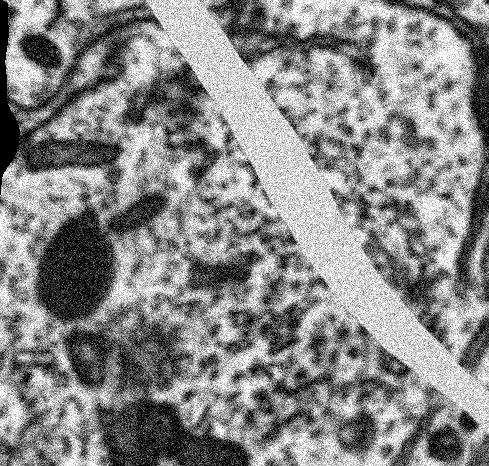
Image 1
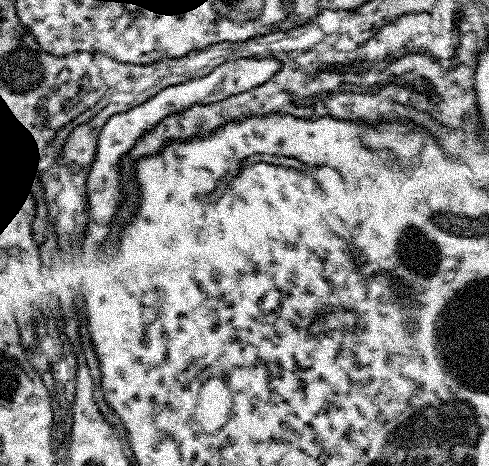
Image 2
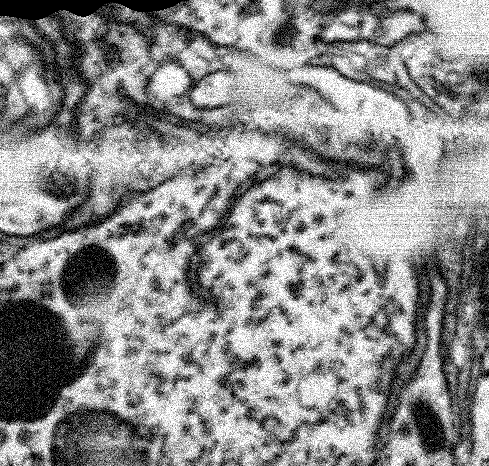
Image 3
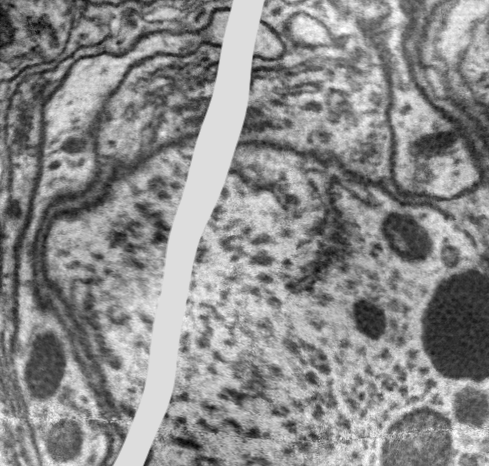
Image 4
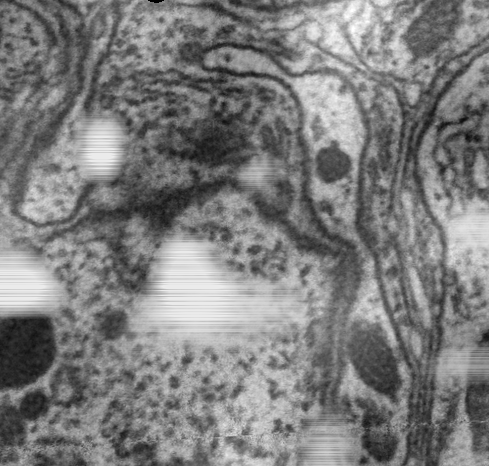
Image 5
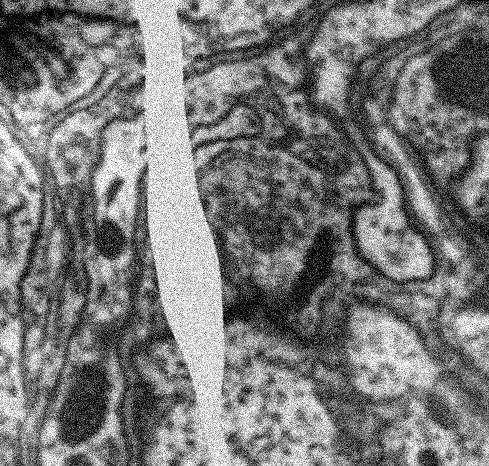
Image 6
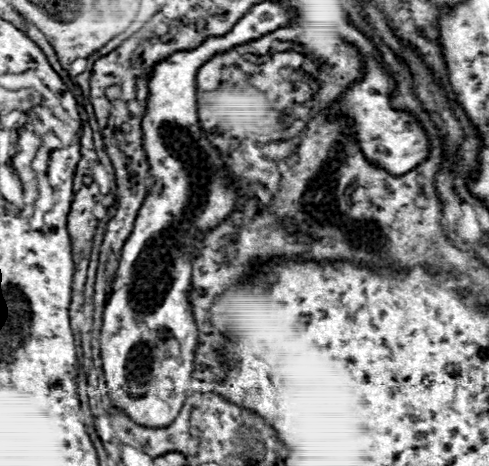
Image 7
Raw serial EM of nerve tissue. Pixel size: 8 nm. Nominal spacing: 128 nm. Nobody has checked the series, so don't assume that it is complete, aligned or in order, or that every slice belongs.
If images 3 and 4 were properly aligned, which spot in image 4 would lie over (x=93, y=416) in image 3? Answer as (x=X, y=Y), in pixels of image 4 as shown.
(x=416, y=406)

